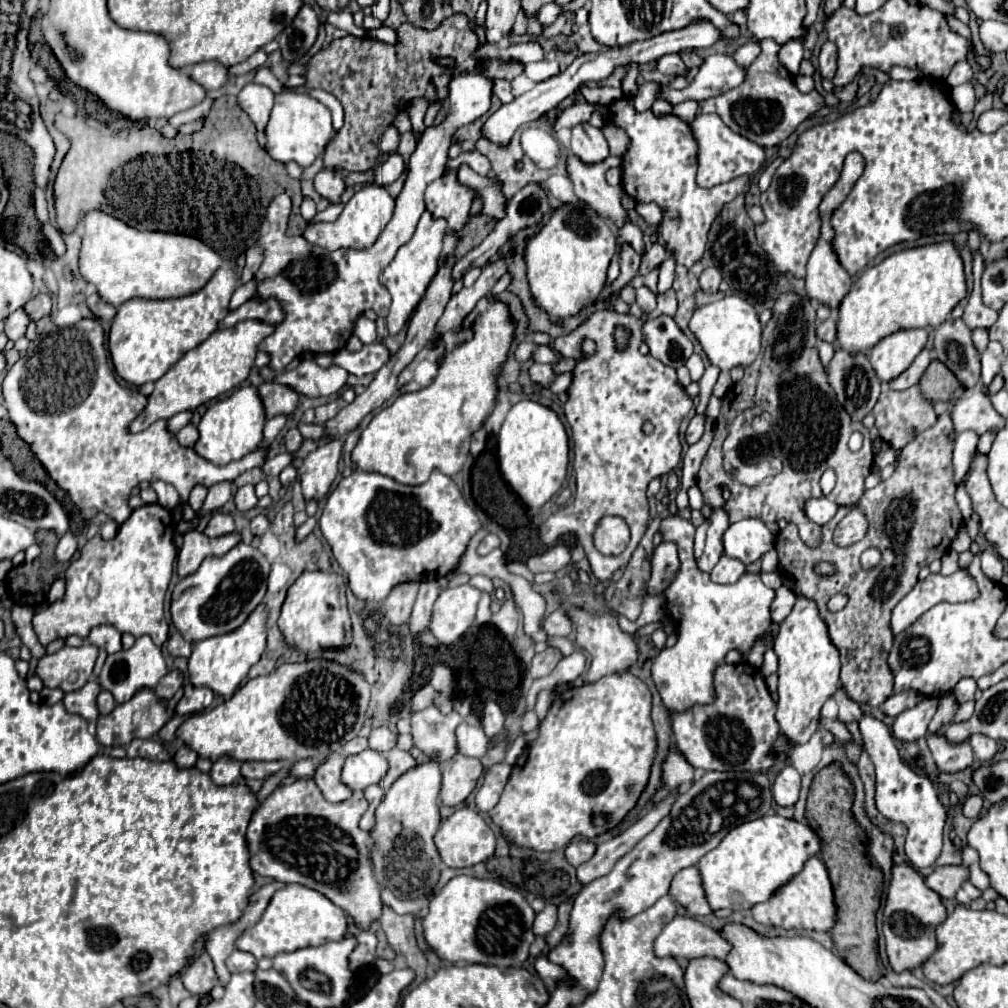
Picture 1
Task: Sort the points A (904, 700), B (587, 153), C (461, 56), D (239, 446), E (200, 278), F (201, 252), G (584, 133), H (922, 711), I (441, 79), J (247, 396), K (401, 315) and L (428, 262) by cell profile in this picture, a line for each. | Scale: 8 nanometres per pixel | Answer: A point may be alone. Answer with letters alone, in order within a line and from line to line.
A
B G
C I
D J
E F
H
K L

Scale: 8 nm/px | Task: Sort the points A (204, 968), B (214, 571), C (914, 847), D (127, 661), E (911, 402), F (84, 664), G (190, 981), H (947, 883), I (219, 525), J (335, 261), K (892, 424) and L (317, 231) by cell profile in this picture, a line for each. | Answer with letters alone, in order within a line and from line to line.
A G
B
C
D
E K
F
H
I
J
L

